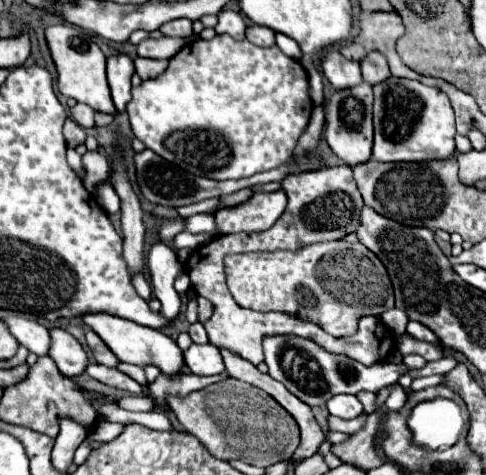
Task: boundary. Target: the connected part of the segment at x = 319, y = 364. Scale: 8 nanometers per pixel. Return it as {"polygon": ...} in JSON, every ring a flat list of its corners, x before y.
{"polygon":[[267,335,263,337,263,353,265,363,269,367,269,375,281,381,297,399,307,403,309,407,325,405,327,399,339,393,359,393,359,391,379,391,385,385,393,385,401,375,401,365,383,361,371,367,349,359,347,355,329,353,321,345,311,339,297,337,297,335]]}

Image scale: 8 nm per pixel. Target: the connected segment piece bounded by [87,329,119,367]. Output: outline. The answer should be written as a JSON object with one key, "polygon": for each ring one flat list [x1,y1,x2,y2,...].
{"polygon":[[87,329,87,343,89,343,97,363,107,365,107,367,115,367,119,363,119,359,109,351,109,347,103,343,103,339,93,329]]}

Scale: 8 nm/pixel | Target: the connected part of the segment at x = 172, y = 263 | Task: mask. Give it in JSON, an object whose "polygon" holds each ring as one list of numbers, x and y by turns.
{"polygon":[[155,243,147,255,147,269,151,277,151,287,155,297,161,301,161,315,171,323,177,319,181,309,181,295,175,291,173,281,181,275,183,263,177,259,175,251,165,243]]}

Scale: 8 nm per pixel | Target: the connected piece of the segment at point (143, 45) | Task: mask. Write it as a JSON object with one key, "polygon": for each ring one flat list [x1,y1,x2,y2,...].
{"polygon":[[175,37,145,39,139,43,137,53,141,57,151,57,151,59,171,59,171,55,175,55,183,45,185,45,183,39,175,39]]}

